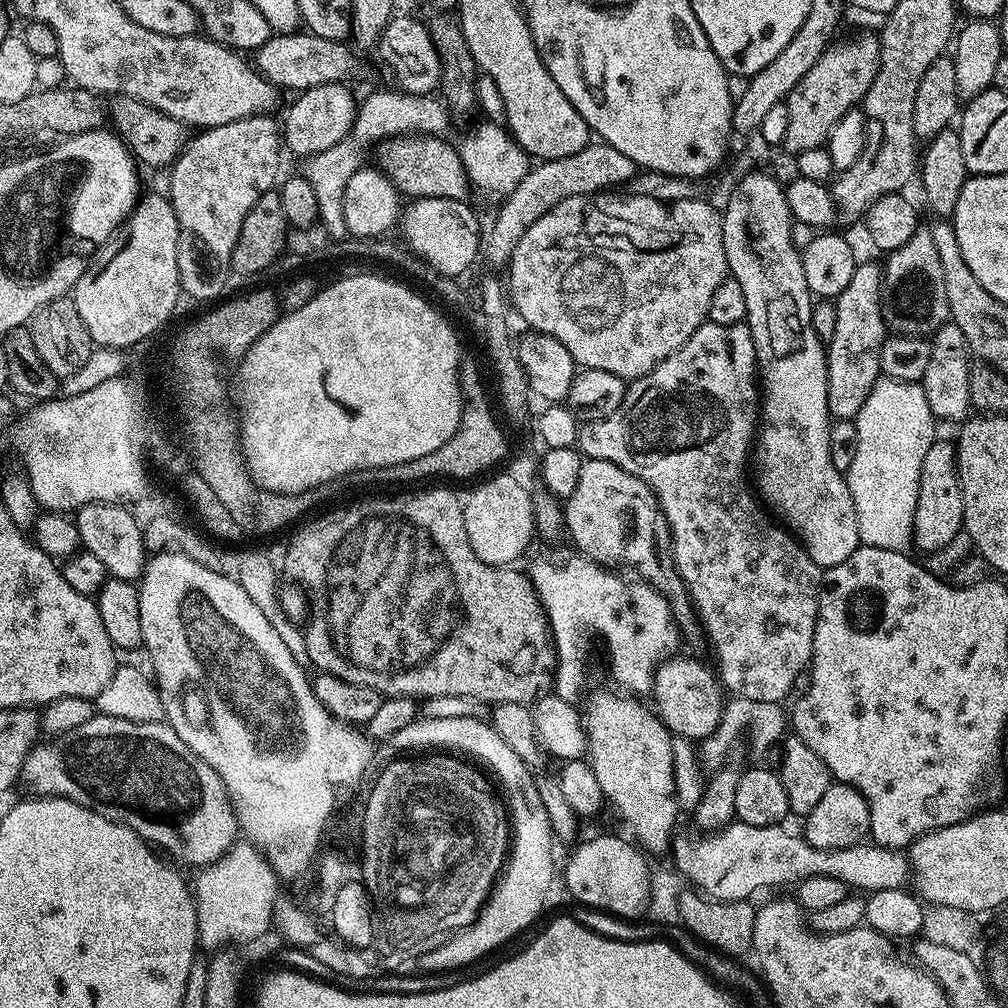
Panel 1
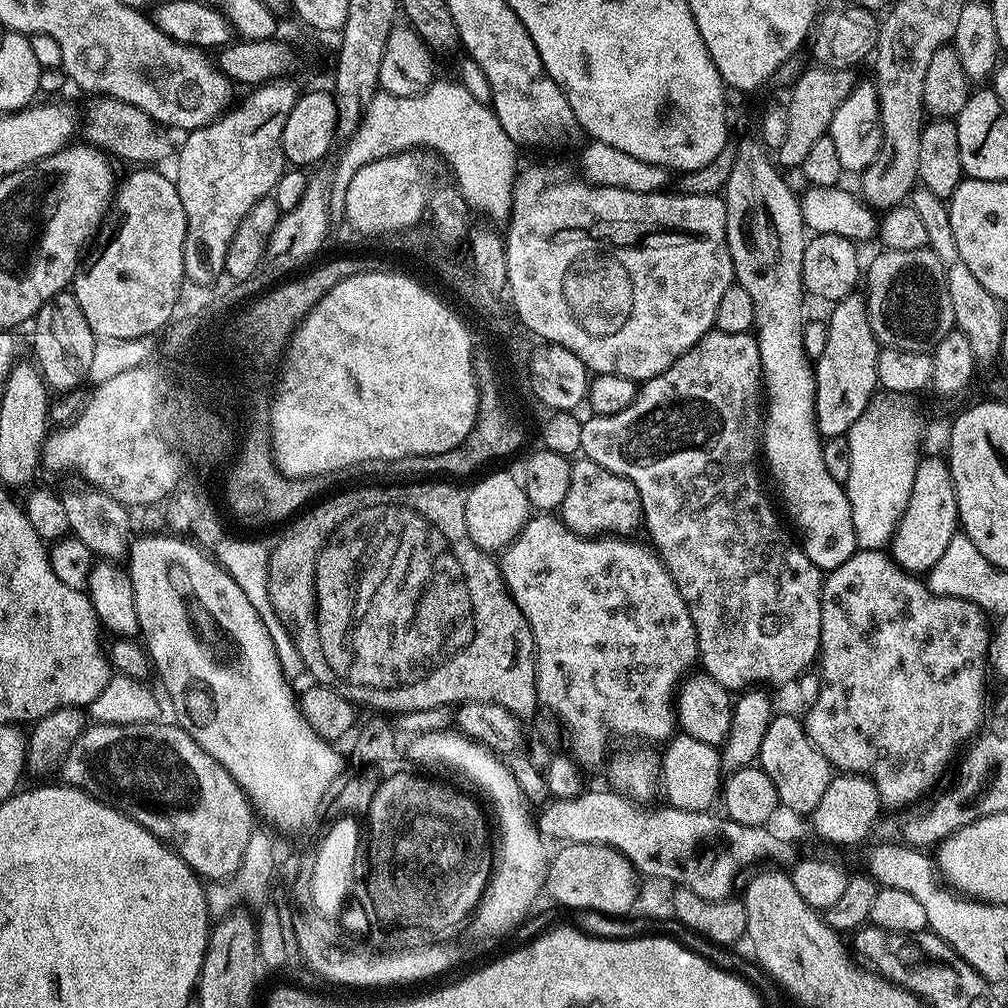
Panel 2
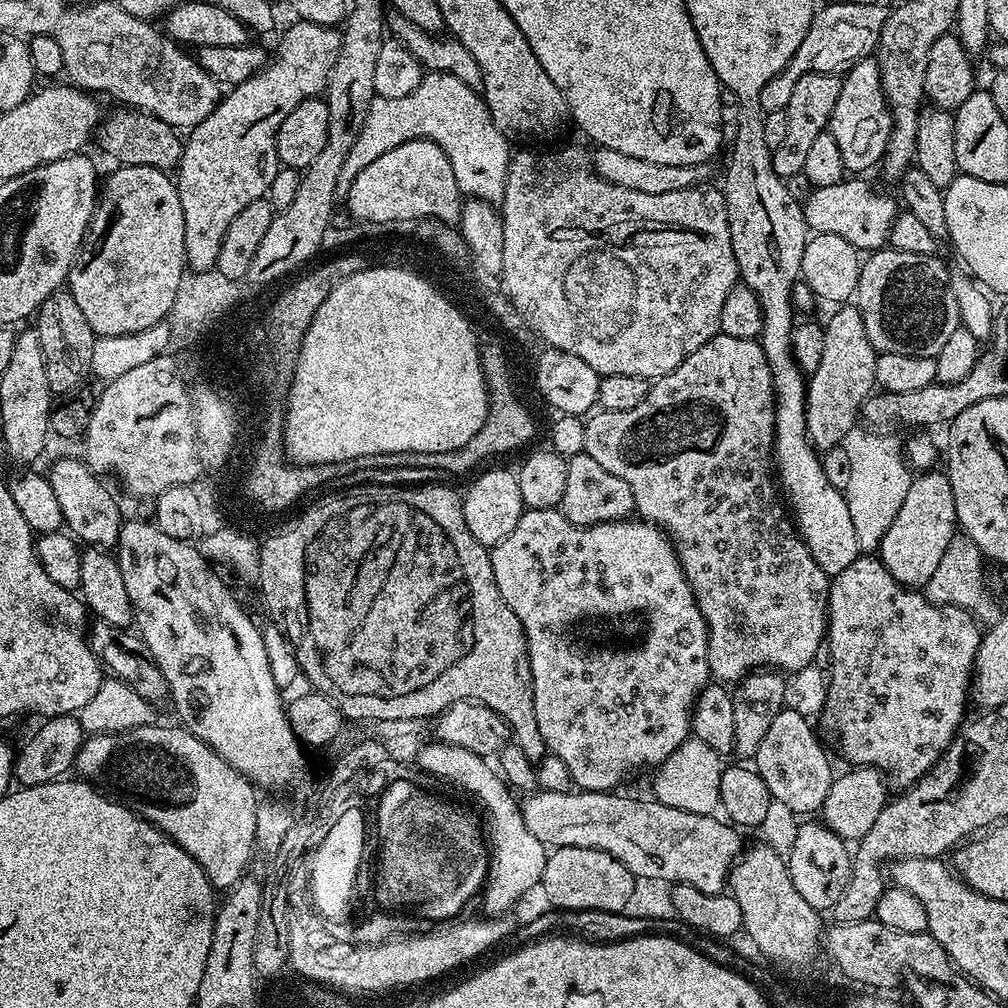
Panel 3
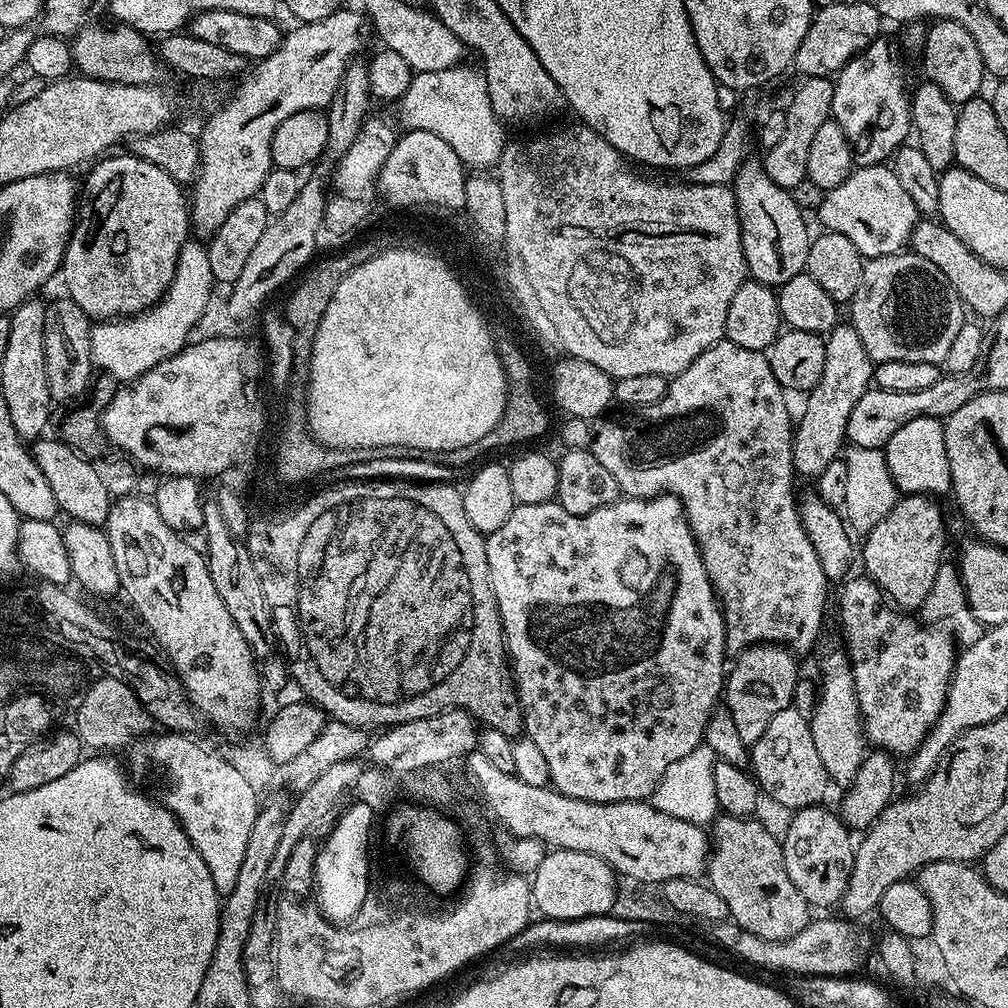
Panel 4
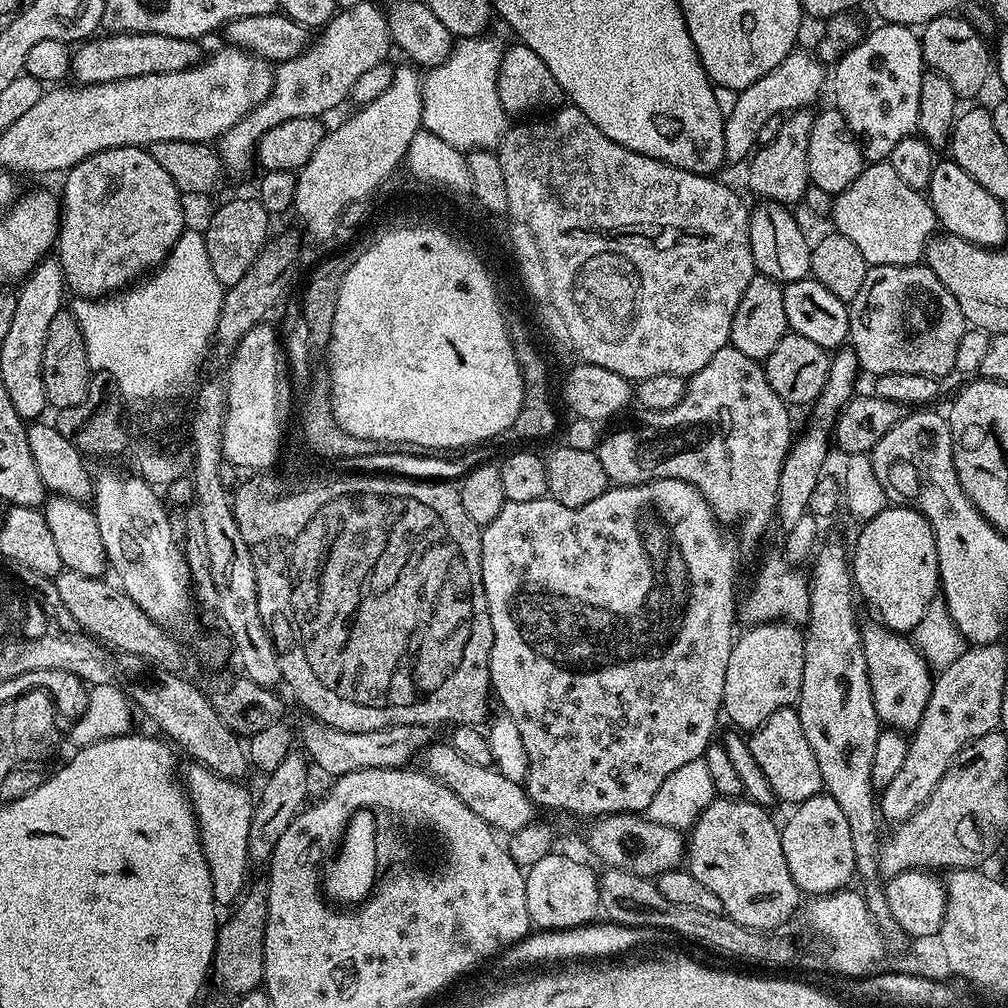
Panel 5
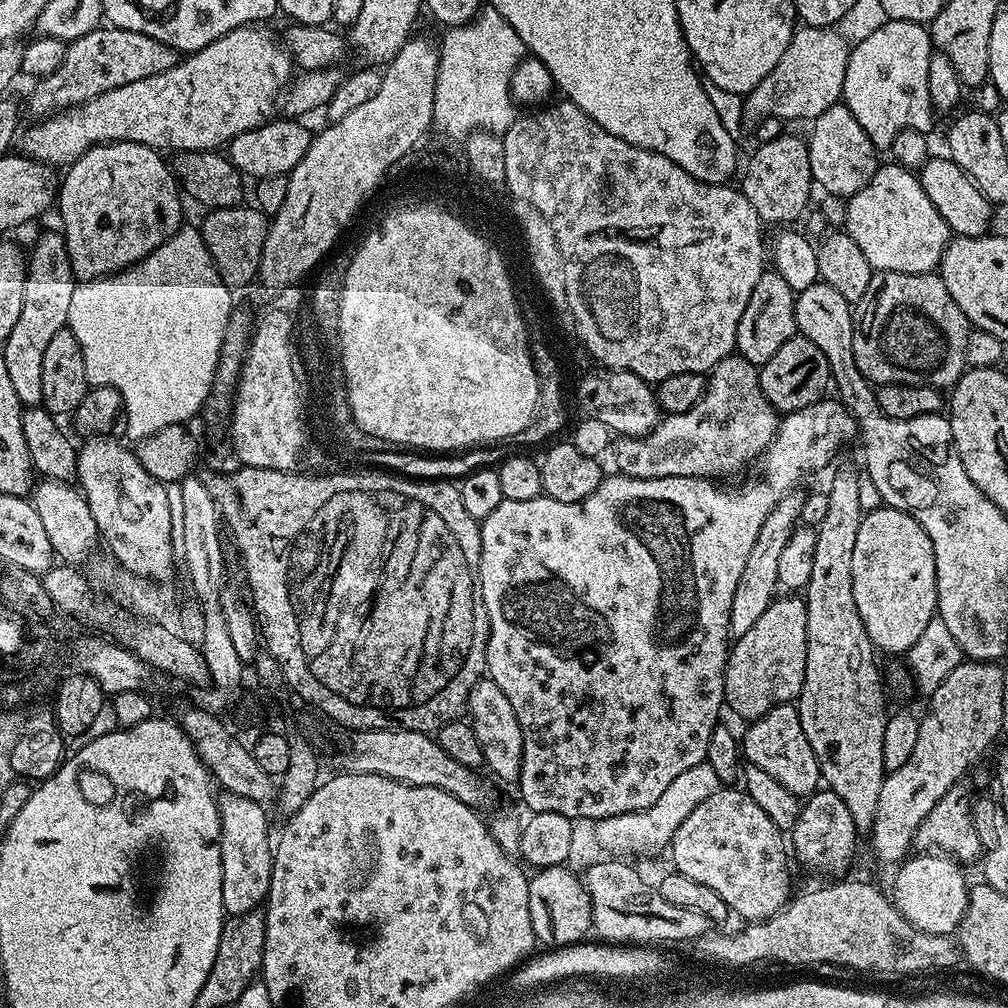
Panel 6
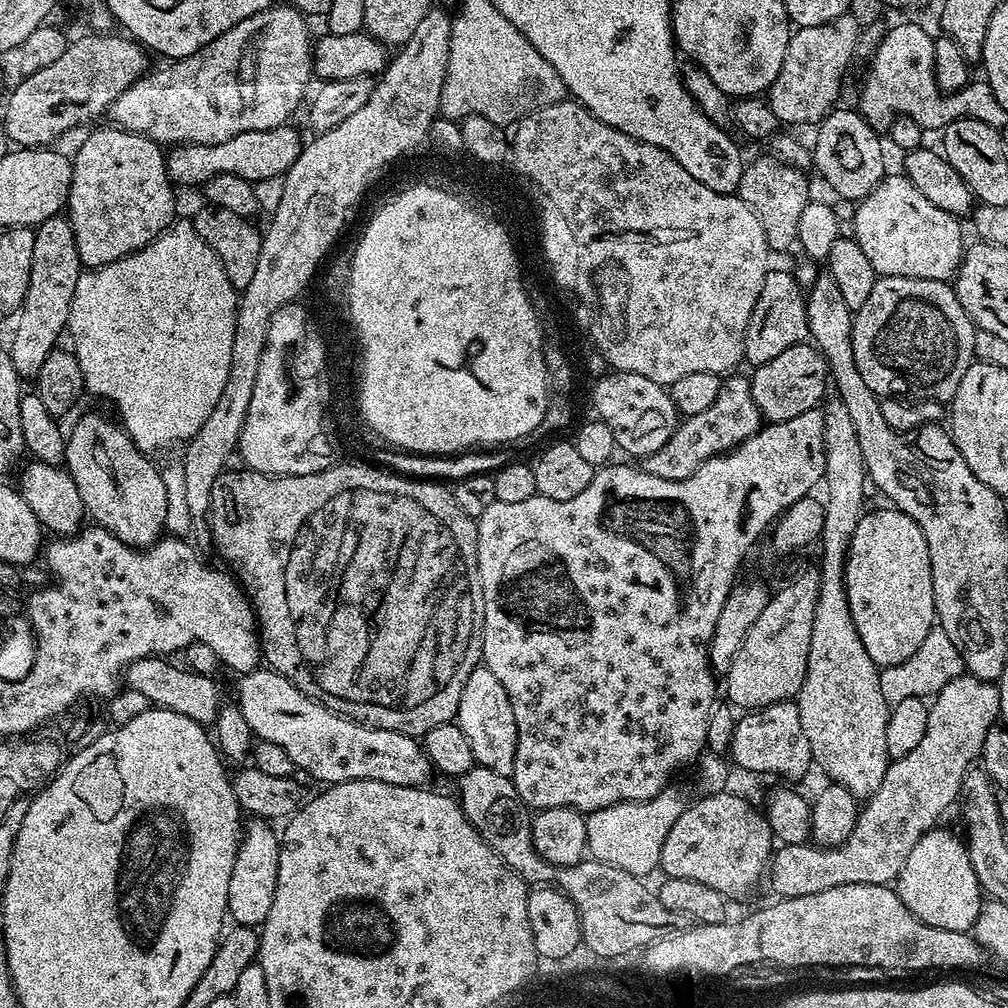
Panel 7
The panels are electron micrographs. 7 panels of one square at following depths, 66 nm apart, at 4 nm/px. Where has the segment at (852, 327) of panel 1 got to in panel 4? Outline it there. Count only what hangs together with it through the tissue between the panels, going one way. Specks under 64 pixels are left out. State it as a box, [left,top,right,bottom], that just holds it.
[792,322,873,478]

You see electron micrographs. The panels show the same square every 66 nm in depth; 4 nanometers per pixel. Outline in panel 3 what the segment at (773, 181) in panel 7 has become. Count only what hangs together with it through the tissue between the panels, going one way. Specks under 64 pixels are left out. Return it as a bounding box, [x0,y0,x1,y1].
[772,72,841,178]

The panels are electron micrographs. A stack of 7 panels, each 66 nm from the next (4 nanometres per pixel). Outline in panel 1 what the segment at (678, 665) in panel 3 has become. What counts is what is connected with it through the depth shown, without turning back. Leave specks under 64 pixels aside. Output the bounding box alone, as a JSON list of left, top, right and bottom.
[526,548,682,702]

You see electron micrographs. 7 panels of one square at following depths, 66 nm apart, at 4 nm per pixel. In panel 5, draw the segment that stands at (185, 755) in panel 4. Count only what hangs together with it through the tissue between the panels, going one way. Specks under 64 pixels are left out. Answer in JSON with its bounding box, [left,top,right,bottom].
[182,762,254,906]

